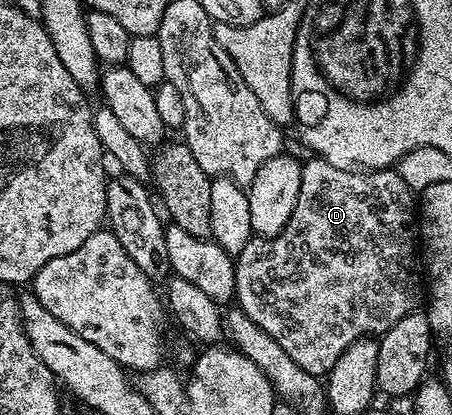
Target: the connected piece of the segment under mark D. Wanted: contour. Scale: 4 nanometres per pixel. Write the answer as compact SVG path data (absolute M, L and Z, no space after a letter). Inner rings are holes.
M312 156L303 162L301 196L297 196L297 208L293 208L293 216L289 216L289 224L285 224L285 228L276 238L252 237L247 248L234 259L234 264L236 272L234 297L237 299L238 309L244 310L258 326L265 328L265 332L269 332L269 336L273 336L273 340L277 340L277 344L281 344L281 348L285 348L290 358L297 360L297 364L301 364L305 372L326 376L330 374L333 364L337 364L341 352L349 348L349 344L353 344L359 338L386 334L389 328L393 328L393 324L397 324L397 320L401 320L406 314L416 313L424 301L425 278L417 261L416 195L401 178L398 169L342 170L329 164L324 158Z

